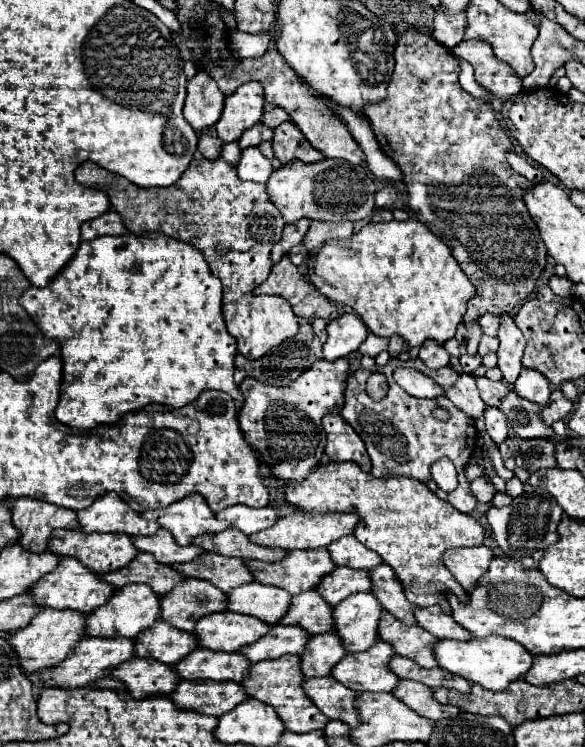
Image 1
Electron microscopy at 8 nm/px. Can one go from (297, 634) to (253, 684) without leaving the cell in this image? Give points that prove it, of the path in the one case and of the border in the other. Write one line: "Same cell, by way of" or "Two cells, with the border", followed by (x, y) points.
Two cells, with the border (252, 664), (259, 663), (259, 661), (264, 661), (267, 659), (278, 659), (279, 657), (288, 654), (300, 656)

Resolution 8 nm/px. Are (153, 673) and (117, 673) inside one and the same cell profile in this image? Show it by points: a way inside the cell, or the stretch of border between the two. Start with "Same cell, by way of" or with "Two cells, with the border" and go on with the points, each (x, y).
Same cell, by way of (143, 671)

